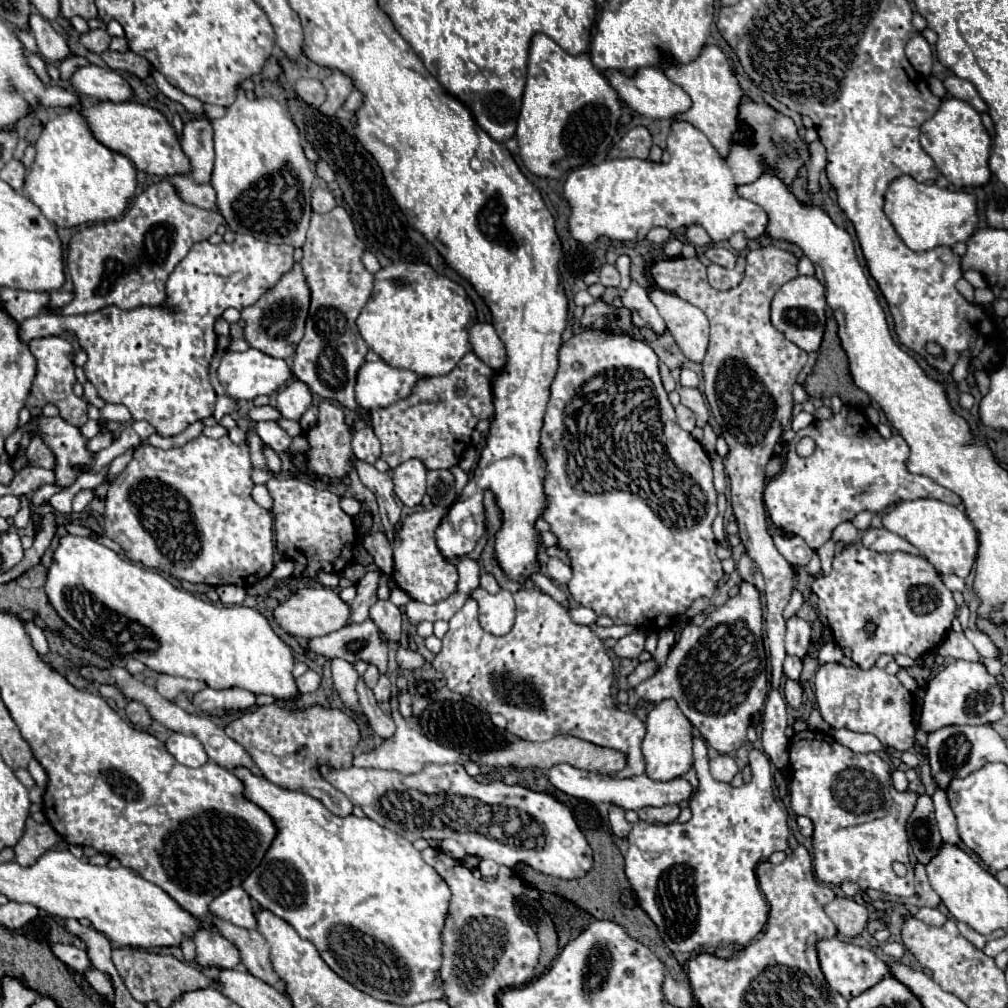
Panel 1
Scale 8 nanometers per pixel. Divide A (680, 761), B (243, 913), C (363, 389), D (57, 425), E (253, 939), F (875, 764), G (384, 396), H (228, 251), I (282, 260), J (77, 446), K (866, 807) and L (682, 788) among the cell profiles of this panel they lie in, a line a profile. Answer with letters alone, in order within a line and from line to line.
A
B
C G
D J
E
F K
H I
L

